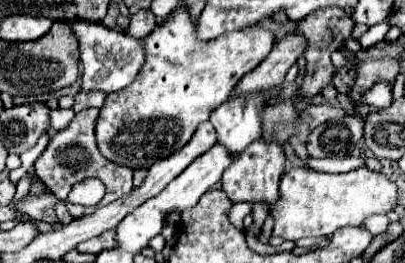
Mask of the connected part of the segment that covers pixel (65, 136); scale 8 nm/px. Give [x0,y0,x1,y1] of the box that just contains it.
[33,109,133,217]

